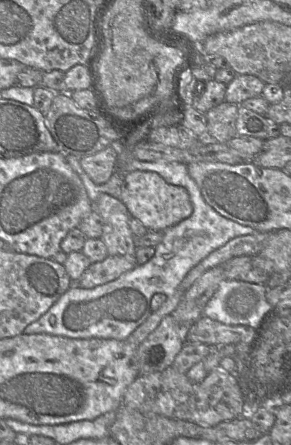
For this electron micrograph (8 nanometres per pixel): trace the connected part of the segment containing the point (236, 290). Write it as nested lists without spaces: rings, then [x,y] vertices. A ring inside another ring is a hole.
[[[223,280],[203,310],[203,316],[225,325],[261,328],[274,310],[266,300],[266,285]]]

